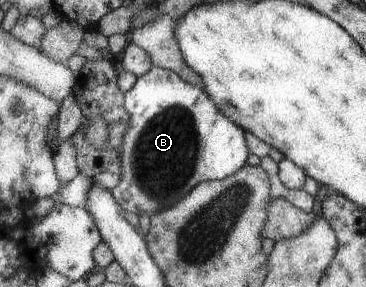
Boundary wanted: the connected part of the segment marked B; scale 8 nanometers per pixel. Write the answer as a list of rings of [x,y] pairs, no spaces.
[[[153,66],[146,75],[143,75],[142,78],[137,78],[137,82],[133,89],[126,93],[126,103],[131,120],[129,128],[126,130],[121,143],[123,168],[119,184],[111,190],[114,197],[117,199],[117,202],[126,212],[132,212],[139,216],[148,214],[152,217],[154,214],[171,208],[179,201],[182,201],[197,187],[198,184],[212,180],[226,179],[233,173],[236,173],[239,169],[242,169],[246,165],[246,161],[248,161],[248,153],[251,152],[249,151],[249,145],[247,144],[247,131],[242,129],[242,126],[239,126],[232,118],[229,118],[220,107],[218,107],[218,104],[213,100],[213,97],[210,97],[210,94],[203,89],[203,86],[198,87],[192,85],[190,82],[187,82],[185,78],[180,77],[178,73],[174,73],[173,70],[165,70],[161,67]]]

